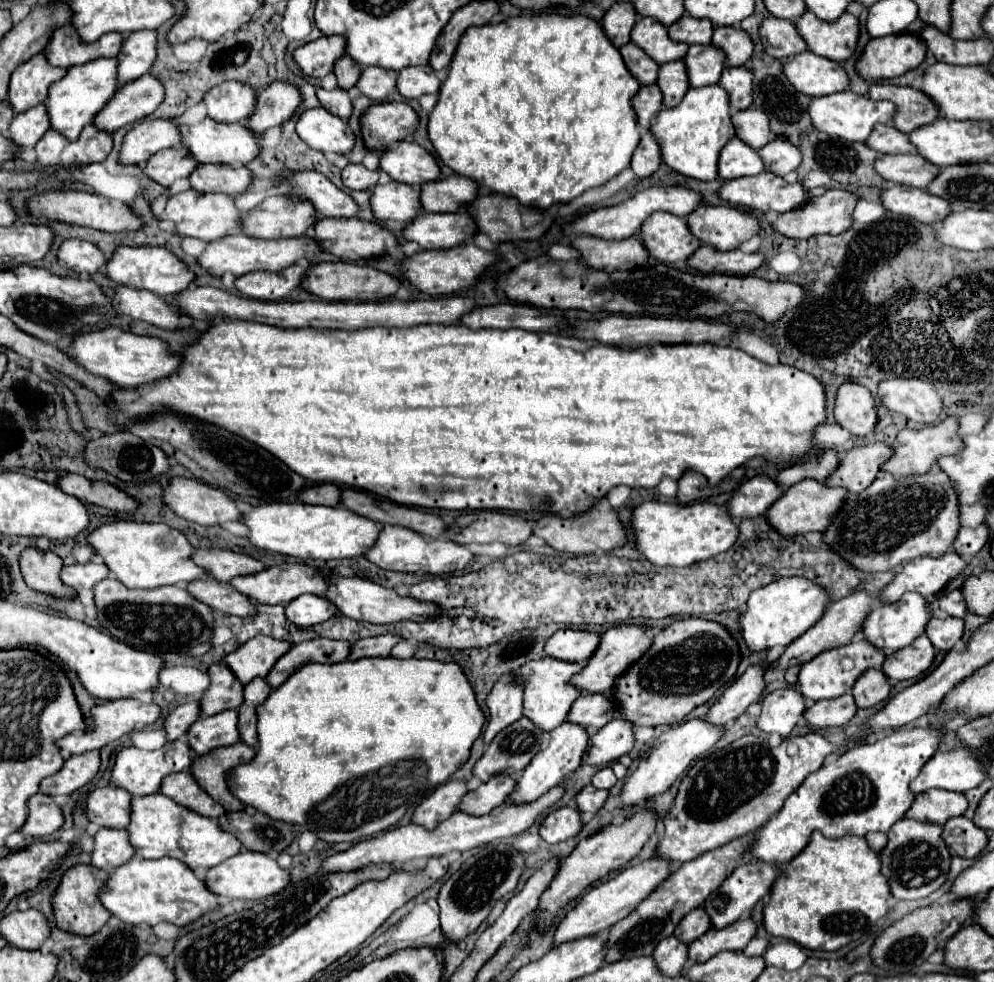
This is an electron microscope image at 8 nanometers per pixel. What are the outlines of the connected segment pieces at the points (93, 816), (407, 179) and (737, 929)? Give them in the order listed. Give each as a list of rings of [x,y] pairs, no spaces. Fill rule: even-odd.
[[[117,786],[97,788],[87,798],[87,818],[103,828],[127,828],[131,794]]]
[[[399,142],[395,148],[383,152],[379,168],[387,172],[395,182],[421,186],[439,178],[439,166],[435,158],[415,142]]]
[[[751,918],[737,920],[723,930],[709,930],[689,944],[689,960],[707,962],[719,952],[741,952],[755,936],[755,922]]]

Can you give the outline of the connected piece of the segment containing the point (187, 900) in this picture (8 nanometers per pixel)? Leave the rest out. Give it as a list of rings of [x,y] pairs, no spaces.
[[[131,858],[127,864],[119,866],[107,880],[107,886],[99,892],[103,906],[127,924],[149,924],[169,922],[179,928],[197,922],[207,912],[219,908],[219,896],[207,890],[207,884],[199,880],[189,866],[175,862],[175,858],[147,860]]]

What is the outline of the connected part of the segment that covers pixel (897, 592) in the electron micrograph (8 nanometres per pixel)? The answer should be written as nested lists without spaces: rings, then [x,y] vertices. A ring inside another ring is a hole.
[[[947,552],[939,558],[915,558],[897,572],[893,582],[885,586],[883,602],[895,602],[905,592],[913,590],[925,598],[933,598],[949,580],[957,578],[967,568],[961,554]]]

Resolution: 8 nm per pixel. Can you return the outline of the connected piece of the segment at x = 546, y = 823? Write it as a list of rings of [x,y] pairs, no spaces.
[[[557,808],[553,810],[541,824],[541,838],[549,844],[557,844],[561,840],[573,838],[583,830],[583,820],[581,820],[581,812],[577,808]]]

